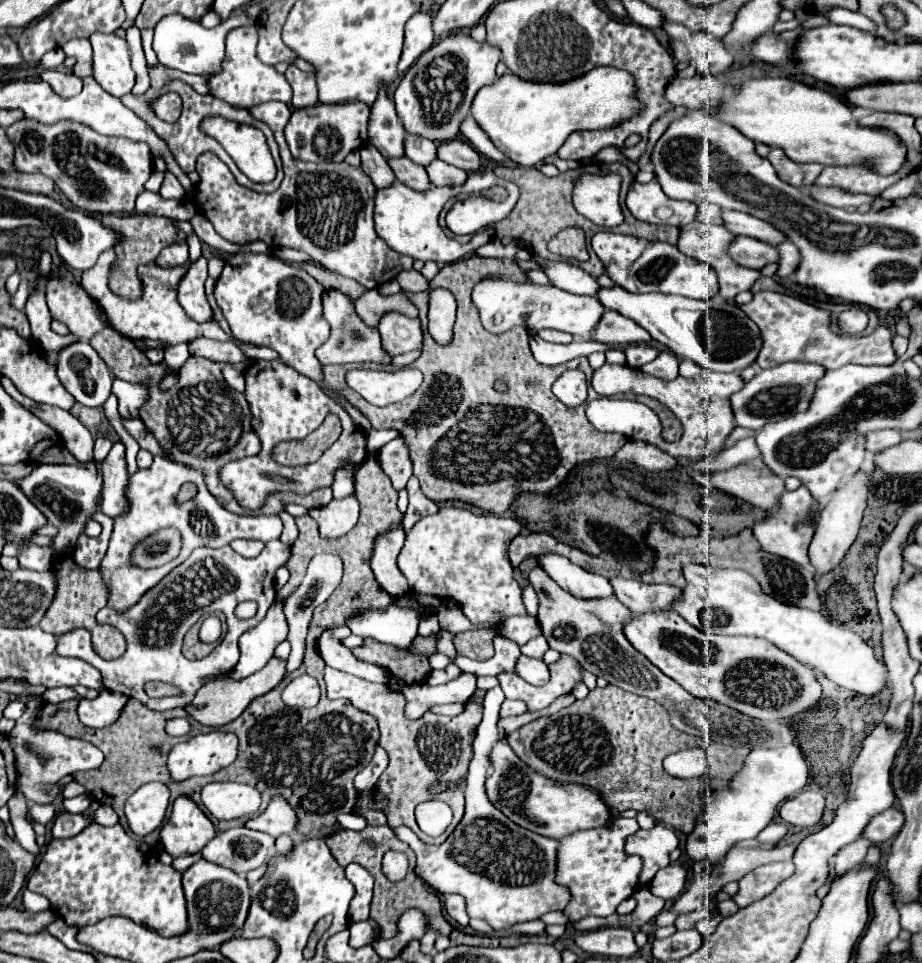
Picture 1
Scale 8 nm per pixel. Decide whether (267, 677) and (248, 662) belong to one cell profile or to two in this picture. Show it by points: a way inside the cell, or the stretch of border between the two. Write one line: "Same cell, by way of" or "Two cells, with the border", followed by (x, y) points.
Two cells, with the border (208, 680), (243, 680), (264, 668), (273, 657)

